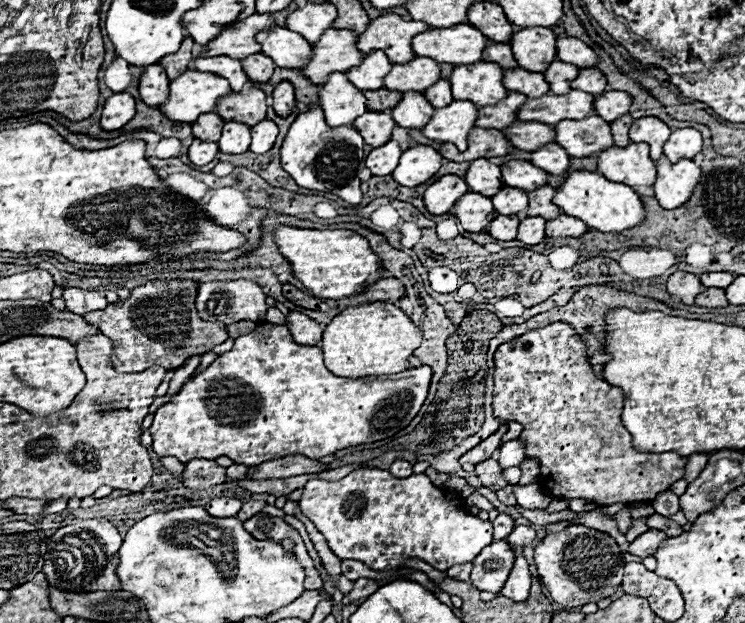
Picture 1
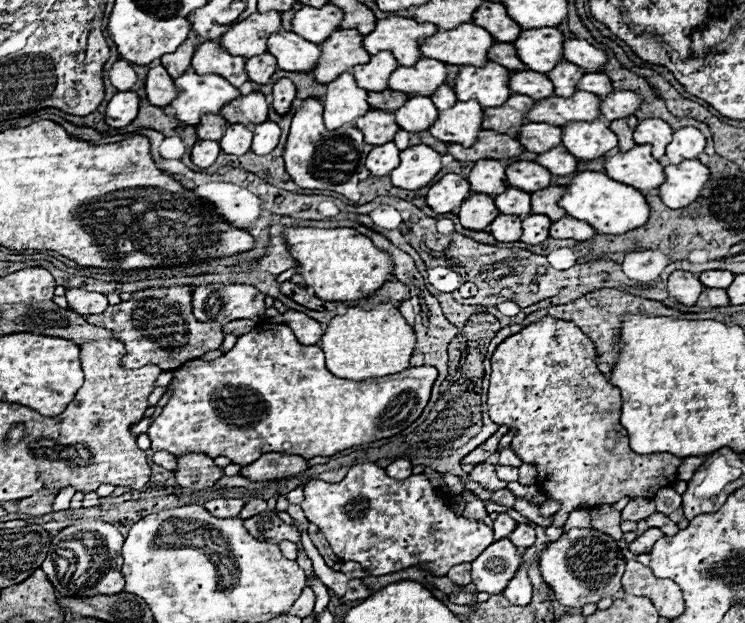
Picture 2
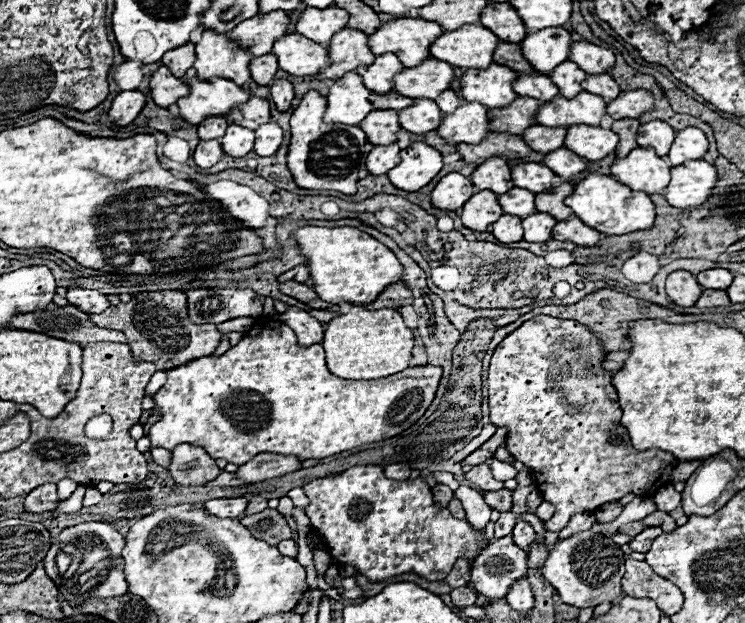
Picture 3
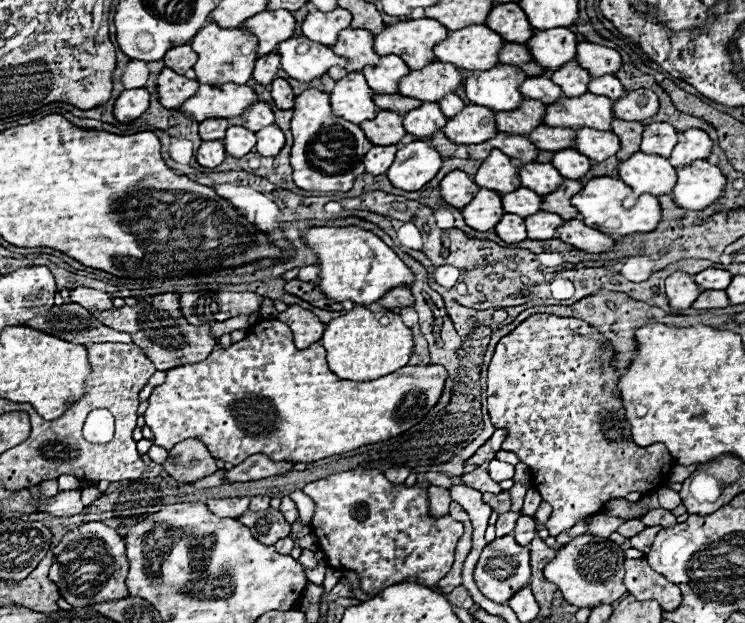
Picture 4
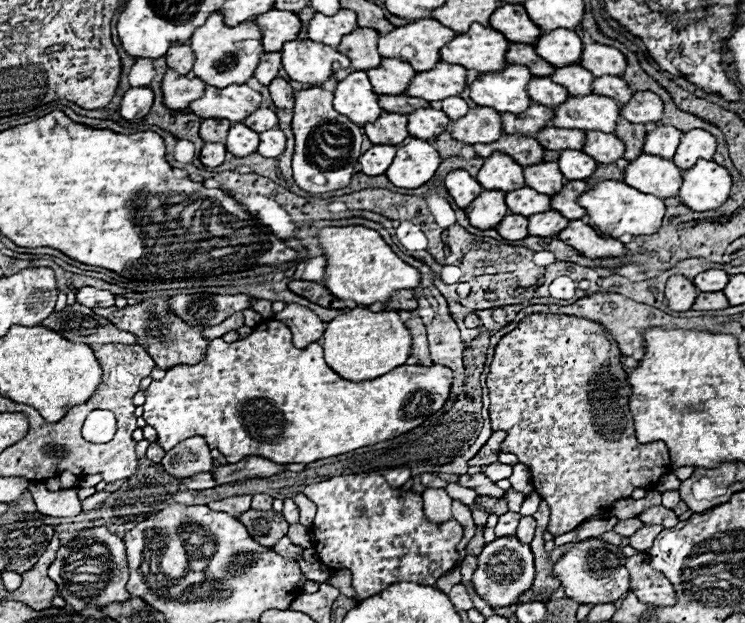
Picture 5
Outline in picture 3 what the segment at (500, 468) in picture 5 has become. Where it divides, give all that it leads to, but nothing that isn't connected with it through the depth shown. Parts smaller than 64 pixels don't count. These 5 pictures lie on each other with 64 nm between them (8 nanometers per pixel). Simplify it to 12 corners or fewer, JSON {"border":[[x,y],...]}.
{"border":[[494,460],[492,474],[506,482],[518,474],[512,464]]}

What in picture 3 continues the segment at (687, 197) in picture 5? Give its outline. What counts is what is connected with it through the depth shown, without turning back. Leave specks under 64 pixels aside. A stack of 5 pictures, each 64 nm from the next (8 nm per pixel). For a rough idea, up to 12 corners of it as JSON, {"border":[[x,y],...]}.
{"border":[[688,160],[670,170],[664,196],[674,208],[708,200],[716,168]]}

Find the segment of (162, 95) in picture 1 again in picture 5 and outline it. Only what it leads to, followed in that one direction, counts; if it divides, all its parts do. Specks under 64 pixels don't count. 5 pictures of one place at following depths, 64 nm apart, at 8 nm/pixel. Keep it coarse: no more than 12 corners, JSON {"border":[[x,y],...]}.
{"border":[[166,70],[162,80],[164,104],[184,110],[204,92],[198,78]]}

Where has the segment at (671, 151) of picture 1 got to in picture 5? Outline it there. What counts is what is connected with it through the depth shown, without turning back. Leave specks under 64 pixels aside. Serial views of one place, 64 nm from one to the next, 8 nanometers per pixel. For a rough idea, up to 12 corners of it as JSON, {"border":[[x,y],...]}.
{"border":[[696,130],[682,134],[672,162],[680,170],[712,160],[716,138]]}

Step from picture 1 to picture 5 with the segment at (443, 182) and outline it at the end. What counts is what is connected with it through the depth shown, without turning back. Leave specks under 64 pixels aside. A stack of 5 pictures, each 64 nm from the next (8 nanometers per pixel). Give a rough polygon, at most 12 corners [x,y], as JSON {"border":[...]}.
{"border":[[466,170],[450,172],[444,186],[458,208],[484,190]]}

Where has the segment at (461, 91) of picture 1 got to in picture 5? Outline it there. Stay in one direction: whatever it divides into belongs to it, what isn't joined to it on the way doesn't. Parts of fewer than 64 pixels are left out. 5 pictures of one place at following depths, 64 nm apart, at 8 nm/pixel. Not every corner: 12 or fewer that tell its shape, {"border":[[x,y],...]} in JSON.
{"border":[[514,64],[478,74],[478,106],[520,114],[530,106],[530,70]]}

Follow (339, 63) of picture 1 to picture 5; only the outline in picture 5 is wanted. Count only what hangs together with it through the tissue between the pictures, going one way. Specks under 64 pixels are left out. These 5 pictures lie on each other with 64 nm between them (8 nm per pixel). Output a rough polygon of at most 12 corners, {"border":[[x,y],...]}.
{"border":[[370,28],[346,34],[338,52],[350,58],[348,70],[334,70],[344,80],[356,70],[380,66],[380,34]]}

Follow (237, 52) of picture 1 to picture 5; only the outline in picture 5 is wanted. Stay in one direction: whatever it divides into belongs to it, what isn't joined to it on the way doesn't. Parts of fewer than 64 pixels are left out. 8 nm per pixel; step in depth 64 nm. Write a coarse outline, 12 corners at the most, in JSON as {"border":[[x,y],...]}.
{"border":[[270,10],[252,18],[262,32],[264,52],[280,52],[300,34],[300,18]]}

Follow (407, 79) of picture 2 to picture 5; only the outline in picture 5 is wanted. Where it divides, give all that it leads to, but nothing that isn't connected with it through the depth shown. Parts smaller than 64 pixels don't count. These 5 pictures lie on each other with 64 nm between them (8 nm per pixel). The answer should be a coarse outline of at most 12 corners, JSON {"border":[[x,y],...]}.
{"border":[[438,62],[404,94],[436,102],[466,88],[466,68]]}

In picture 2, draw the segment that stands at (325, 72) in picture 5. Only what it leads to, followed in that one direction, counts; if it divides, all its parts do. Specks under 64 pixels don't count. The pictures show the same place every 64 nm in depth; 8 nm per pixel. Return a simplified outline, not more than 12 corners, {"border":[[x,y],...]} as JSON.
{"border":[[286,30],[268,36],[280,70],[310,72],[316,44]]}

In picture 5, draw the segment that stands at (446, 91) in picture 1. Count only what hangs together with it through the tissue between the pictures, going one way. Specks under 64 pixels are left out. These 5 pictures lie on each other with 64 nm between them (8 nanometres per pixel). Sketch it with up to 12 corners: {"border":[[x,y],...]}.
{"border":[[456,98],[442,100],[442,112],[456,120],[468,112],[468,104]]}

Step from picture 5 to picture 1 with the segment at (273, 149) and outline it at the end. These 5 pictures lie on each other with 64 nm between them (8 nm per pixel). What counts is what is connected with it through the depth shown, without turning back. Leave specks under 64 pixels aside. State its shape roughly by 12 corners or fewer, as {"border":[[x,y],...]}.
{"border":[[272,120],[252,126],[250,152],[266,154],[278,136]]}

